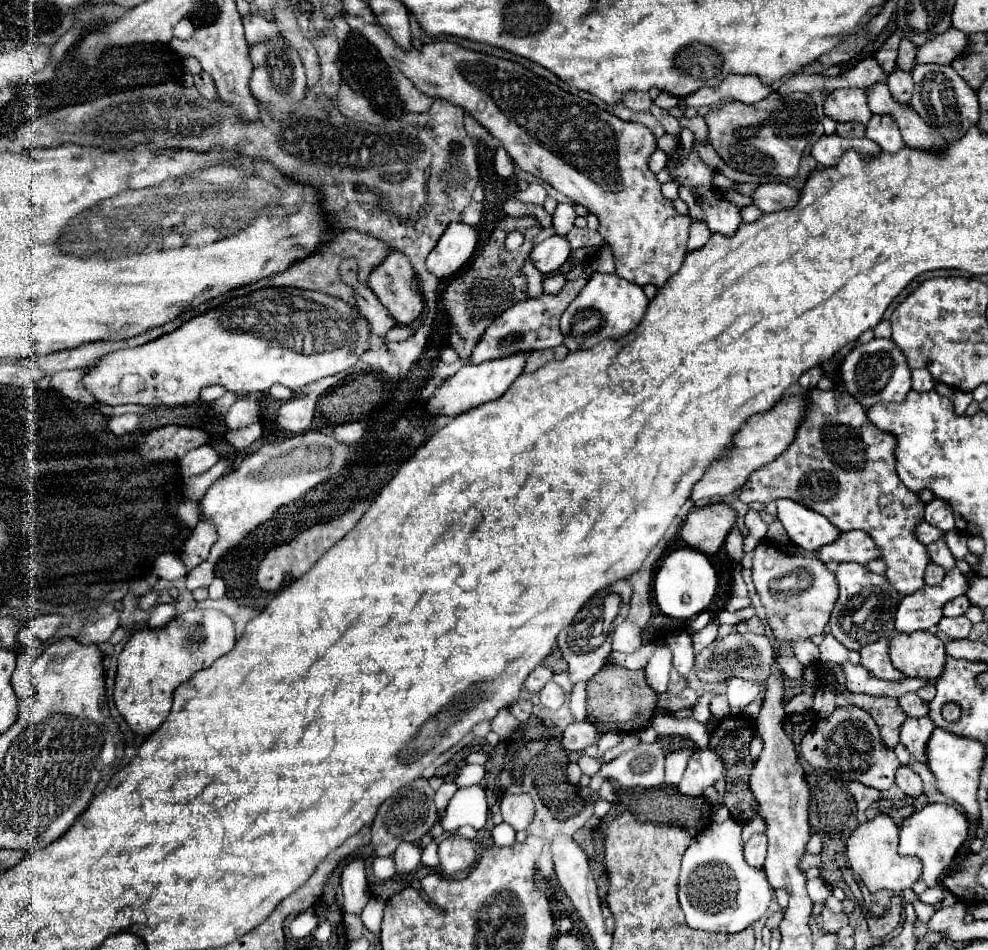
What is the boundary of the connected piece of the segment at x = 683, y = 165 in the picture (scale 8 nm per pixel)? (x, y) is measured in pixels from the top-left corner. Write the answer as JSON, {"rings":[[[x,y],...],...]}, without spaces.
{"rings":[[[675,153],[673,157],[669,157],[669,163],[673,163],[673,179],[681,187],[679,189],[679,197],[689,205],[691,217],[707,221],[707,225],[709,225],[709,229],[713,233],[733,235],[737,231],[737,227],[741,225],[739,207],[731,205],[719,191],[713,189],[713,185],[711,185],[713,171],[705,163],[701,163],[697,153],[691,153],[689,157],[681,157],[681,153]]]}

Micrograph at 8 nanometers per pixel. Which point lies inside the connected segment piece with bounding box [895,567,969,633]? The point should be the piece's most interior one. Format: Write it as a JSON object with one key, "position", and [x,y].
{"position":[919,612]}

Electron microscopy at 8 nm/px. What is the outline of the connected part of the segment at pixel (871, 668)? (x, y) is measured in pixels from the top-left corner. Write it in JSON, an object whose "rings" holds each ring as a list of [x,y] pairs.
{"rings":[[[879,639],[871,645],[865,645],[861,649],[861,665],[869,673],[873,673],[875,677],[879,677],[883,681],[901,681],[901,679],[905,679],[903,673],[899,673],[889,661],[887,639]]]}

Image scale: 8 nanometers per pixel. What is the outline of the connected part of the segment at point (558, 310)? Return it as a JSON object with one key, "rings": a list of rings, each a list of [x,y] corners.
{"rings":[[[575,279],[575,281],[567,281],[565,287],[557,293],[557,295],[545,295],[541,293],[535,299],[523,299],[519,303],[515,303],[511,309],[507,309],[505,313],[501,313],[483,333],[481,341],[477,343],[473,355],[471,355],[471,363],[483,363],[483,361],[493,361],[493,359],[503,359],[503,357],[511,357],[515,353],[527,353],[527,351],[535,351],[535,349],[547,349],[547,347],[557,347],[563,343],[563,335],[559,331],[559,317],[563,313],[563,309],[567,309],[567,305],[579,295],[579,291],[583,289],[587,281],[585,279]]]}

